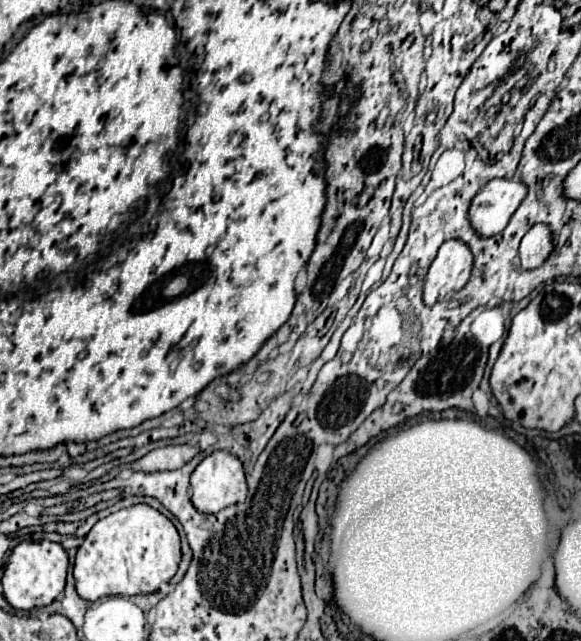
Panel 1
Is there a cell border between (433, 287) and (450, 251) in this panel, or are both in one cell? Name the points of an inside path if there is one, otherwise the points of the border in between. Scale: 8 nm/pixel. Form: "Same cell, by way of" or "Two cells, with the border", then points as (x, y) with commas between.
Same cell, by way of (440, 269)

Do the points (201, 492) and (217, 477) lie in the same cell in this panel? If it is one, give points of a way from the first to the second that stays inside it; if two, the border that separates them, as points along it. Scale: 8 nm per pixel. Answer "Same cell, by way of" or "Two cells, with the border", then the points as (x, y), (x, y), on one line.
Same cell, by way of (208, 483)

